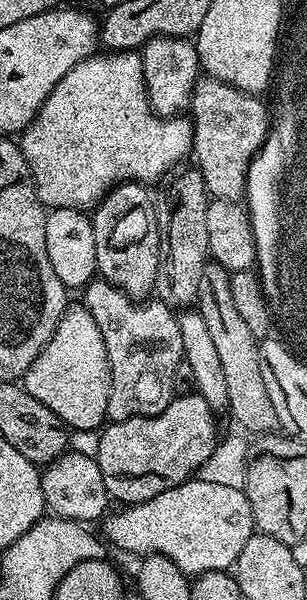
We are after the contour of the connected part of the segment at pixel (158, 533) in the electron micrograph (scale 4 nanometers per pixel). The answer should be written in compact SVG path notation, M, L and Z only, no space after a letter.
M198 476L169 488L169 492L161 492L161 496L124 505L116 514L108 513L101 526L102 537L117 549L138 556L163 554L188 576L210 570L230 571L237 556L241 556L241 548L245 548L245 540L256 533L251 505L243 490L209 484Z

